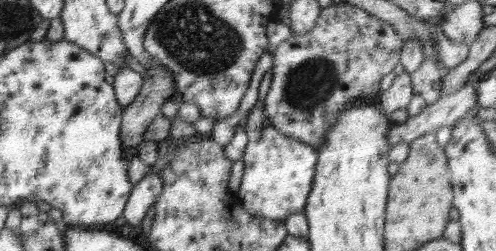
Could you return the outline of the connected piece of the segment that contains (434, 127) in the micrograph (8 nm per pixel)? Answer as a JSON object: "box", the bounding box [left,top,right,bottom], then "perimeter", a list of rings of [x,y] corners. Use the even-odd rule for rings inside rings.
{"box":[387,81,479,146],"perimeter":[[[479,81],[465,83],[458,91],[441,95],[439,100],[427,105],[417,116],[409,117],[403,124],[393,124],[387,132],[391,146],[413,142],[419,136],[436,133],[443,126],[453,126],[457,120],[477,107],[477,86]]]}

